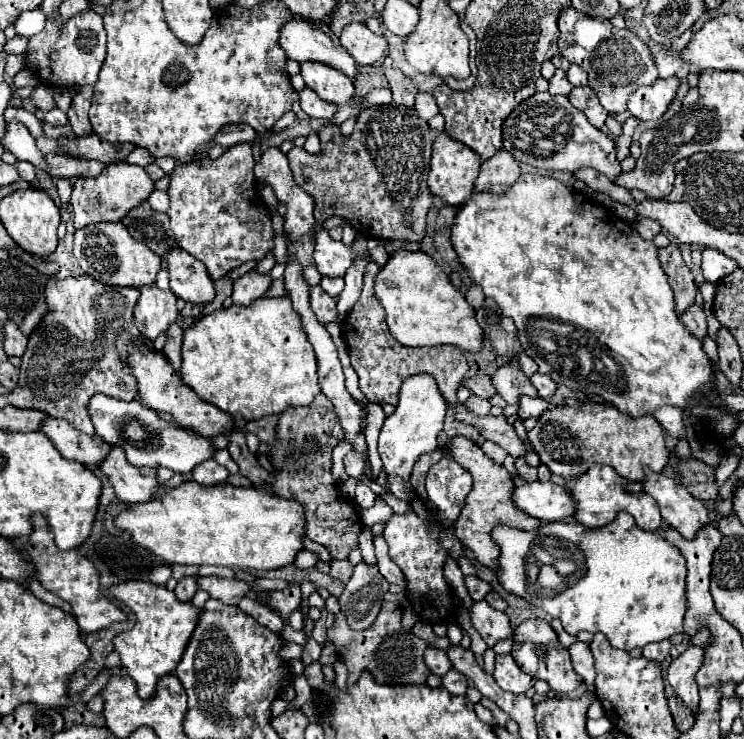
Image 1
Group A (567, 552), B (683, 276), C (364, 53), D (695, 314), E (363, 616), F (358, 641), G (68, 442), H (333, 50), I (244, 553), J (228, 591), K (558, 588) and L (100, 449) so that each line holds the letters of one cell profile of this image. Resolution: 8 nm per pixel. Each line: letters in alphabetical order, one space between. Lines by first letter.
A K
B
C
D
E
F
G L
H
I
J

